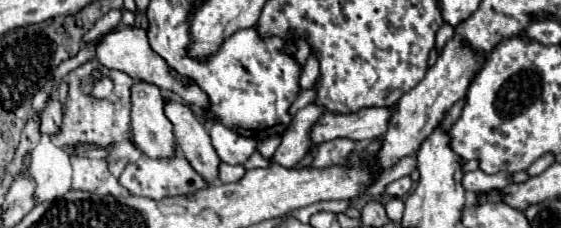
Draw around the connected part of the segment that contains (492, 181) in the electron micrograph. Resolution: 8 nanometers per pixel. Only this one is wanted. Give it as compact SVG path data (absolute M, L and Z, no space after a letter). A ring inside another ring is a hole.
M475 170L475 172L465 172L461 178L461 184L467 192L487 192L495 188L503 188L509 184L509 174L499 172L497 176L485 176L485 172Z

